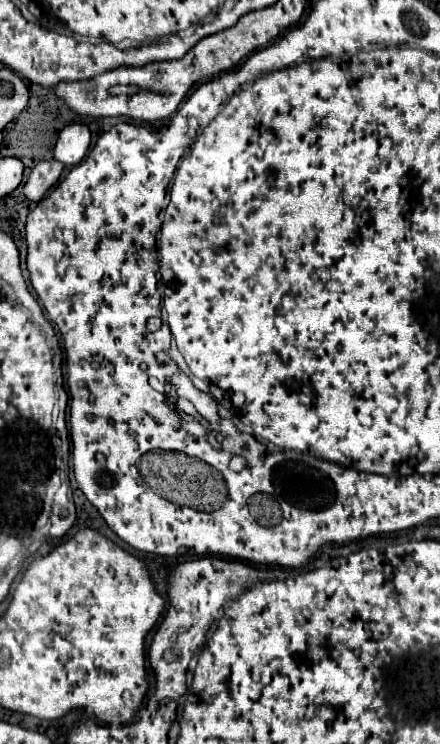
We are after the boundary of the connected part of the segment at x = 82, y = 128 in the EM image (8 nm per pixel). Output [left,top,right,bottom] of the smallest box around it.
[54,124,90,166]

